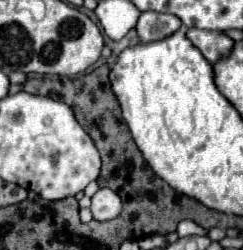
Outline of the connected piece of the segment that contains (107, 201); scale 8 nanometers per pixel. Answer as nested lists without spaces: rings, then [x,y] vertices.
[[[100,188],[94,196],[92,196],[92,206],[90,206],[92,214],[96,220],[104,222],[104,220],[112,220],[120,214],[122,206],[120,206],[120,196],[110,190],[110,188]]]

